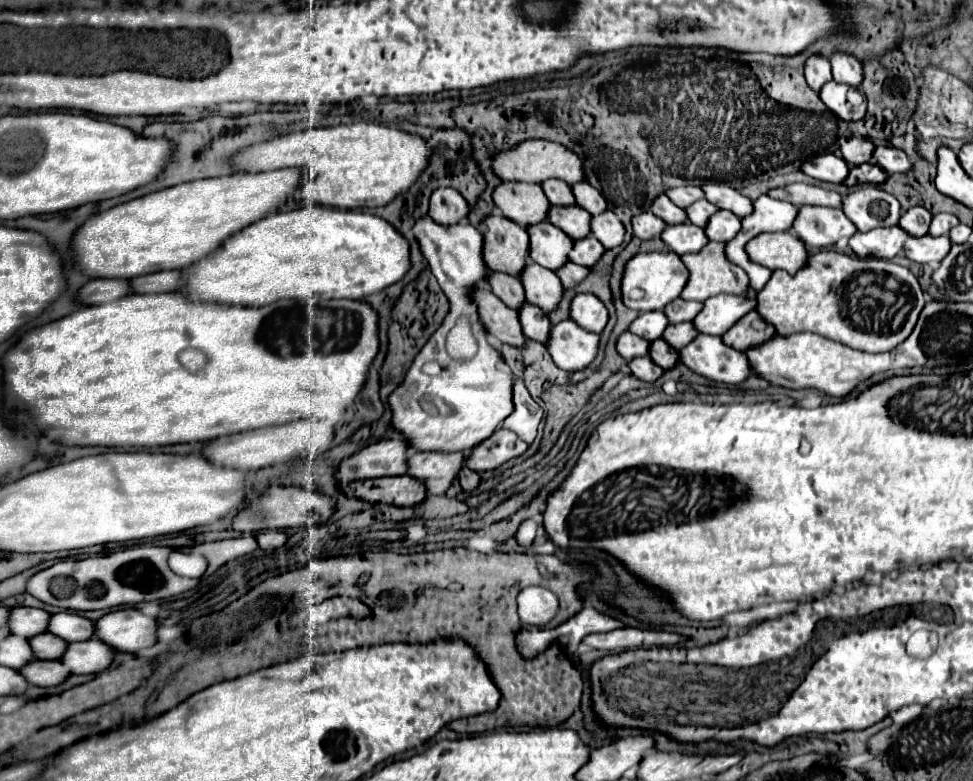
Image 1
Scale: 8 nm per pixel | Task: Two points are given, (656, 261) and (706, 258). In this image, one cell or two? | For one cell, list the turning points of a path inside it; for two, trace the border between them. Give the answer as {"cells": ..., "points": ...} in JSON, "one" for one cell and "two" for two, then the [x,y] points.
{"cells":"two","points":[[680,297],[689,278],[688,269],[684,266],[681,257]]}

